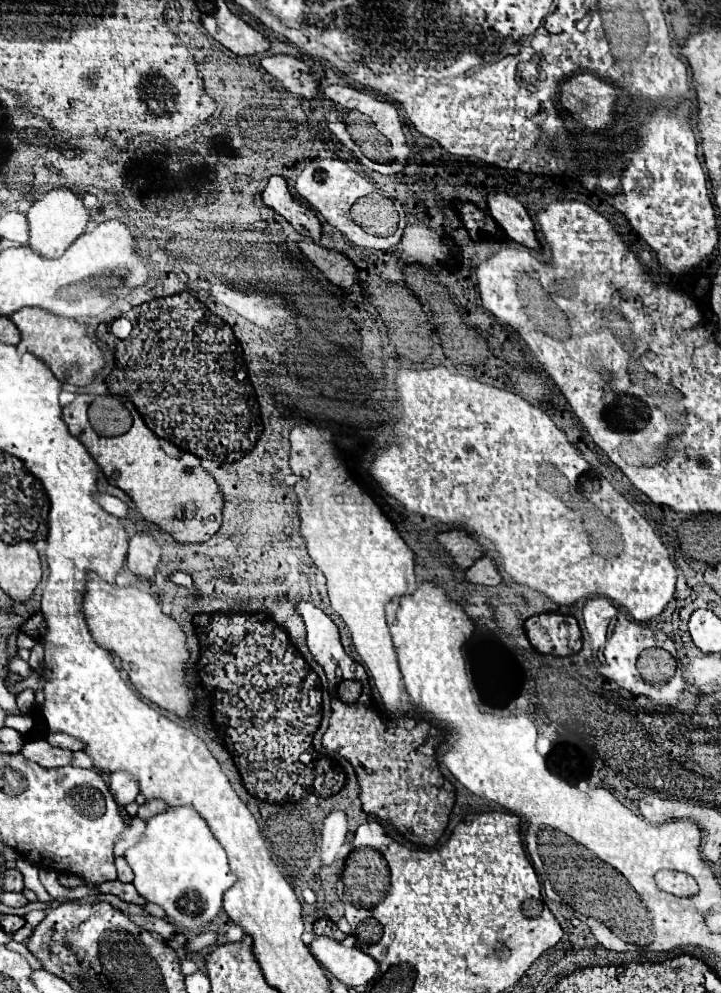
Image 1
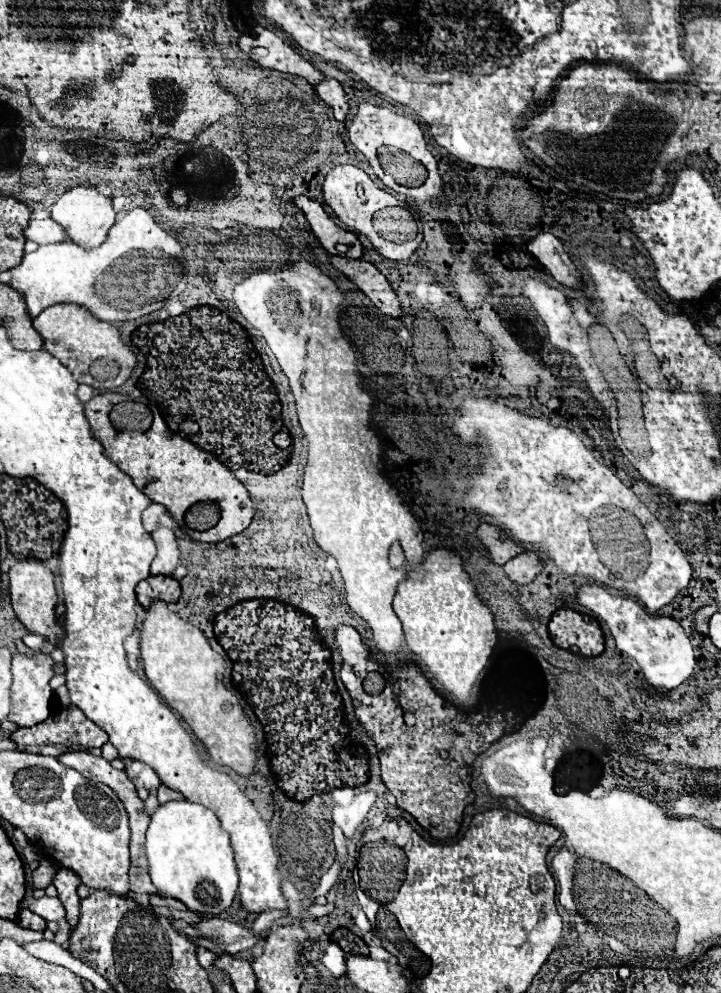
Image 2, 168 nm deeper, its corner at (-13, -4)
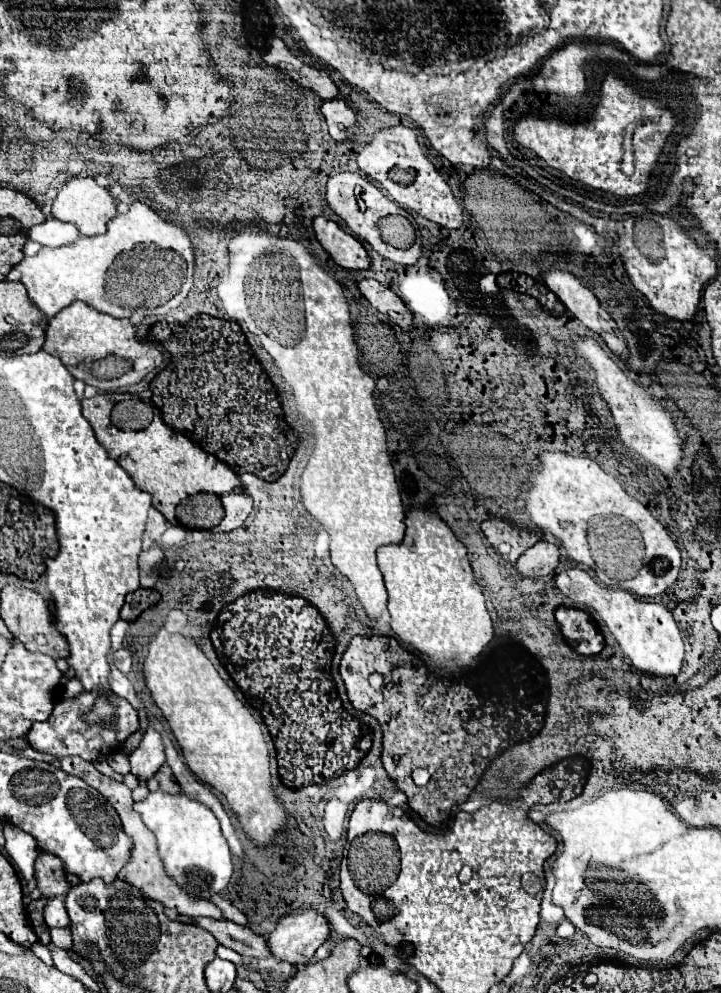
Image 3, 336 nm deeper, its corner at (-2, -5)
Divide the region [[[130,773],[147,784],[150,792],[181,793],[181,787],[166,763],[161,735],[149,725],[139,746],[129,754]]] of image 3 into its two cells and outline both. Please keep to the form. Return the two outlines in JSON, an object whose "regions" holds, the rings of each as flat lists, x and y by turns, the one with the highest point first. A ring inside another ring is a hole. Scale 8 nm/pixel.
{"regions":[[[149,725,139,746,128,757,130,773,141,782,149,780,166,763,161,735]],[[167,763,163,764,154,776,145,781,150,792,165,792,166,794,181,793,181,787]]]}

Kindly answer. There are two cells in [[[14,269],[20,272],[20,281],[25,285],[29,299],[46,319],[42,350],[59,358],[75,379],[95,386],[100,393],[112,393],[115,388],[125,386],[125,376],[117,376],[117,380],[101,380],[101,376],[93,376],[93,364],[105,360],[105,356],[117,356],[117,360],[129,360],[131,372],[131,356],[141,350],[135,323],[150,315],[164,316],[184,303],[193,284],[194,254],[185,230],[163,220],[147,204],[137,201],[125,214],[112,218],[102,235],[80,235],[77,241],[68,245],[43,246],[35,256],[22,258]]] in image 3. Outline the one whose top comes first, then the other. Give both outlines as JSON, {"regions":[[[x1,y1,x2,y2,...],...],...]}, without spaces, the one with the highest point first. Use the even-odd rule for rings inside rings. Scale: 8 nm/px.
{"regions":[[[137,201,129,206,125,214,112,218,102,235,80,235,77,241,68,245,43,246,35,256,22,258,14,269,20,272,20,281,25,285,29,299,44,314,45,319,56,316,69,304,80,301,102,314,137,323,150,315,164,316,172,308,184,303,193,284,194,254,190,236,185,230,163,220,147,204]],[[75,301,60,310,56,316,46,318,46,323,42,350,59,358,75,379,95,386,100,393,112,393,115,388,125,386,125,376,117,376,117,380,101,380,101,376,93,376,93,364,97,364,97,360,105,360,105,356,117,356,117,360,129,360,131,372,131,356,141,350,141,340,136,336,135,322,125,318,113,318,84,302]]]}

